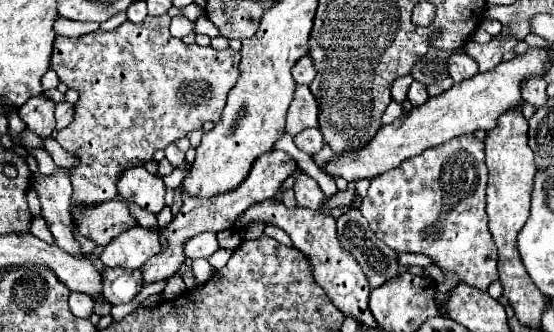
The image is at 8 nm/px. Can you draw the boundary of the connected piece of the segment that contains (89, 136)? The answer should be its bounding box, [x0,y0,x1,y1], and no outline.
[52,17,240,207]

